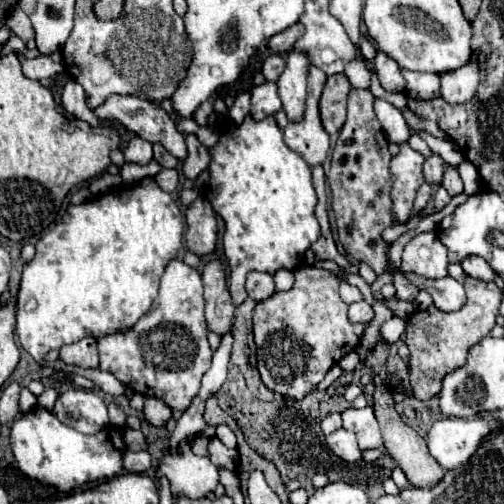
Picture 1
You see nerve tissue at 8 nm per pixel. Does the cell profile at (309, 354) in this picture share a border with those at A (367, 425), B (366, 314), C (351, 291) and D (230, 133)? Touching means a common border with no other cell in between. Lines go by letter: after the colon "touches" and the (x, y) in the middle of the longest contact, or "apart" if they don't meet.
A: apart
B: touches (352, 321)
C: touches (340, 295)
D: touches (249, 272)

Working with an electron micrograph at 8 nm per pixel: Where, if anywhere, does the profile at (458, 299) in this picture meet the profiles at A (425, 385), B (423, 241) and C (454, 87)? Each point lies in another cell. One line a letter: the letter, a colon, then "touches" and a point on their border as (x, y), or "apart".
A: touches (455, 310)
B: touches (428, 276)
C: apart

